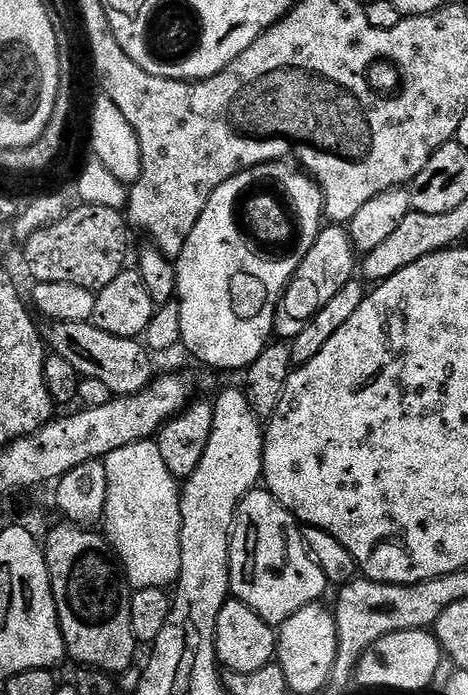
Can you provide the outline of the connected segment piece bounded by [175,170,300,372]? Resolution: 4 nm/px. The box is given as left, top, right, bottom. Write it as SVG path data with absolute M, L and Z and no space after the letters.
M241 170L234 178L222 182L214 194L210 194L210 202L206 202L202 218L198 218L183 254L175 261L178 304L180 300L180 344L206 367L221 368L224 372L236 372L239 368L240 371L246 370L256 361L258 354L268 347L274 336L272 327L276 307L296 267L300 265L300 256L296 254L285 255L282 260L267 260L245 240L238 223L238 205L242 200L240 192L249 191L247 188L252 184L252 176L251 171Z

